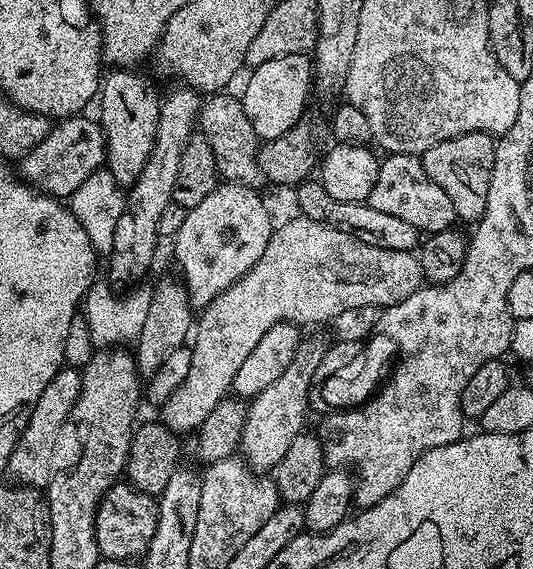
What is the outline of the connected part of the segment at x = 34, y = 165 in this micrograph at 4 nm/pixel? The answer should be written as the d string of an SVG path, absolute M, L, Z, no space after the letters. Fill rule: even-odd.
M89 115L68 116L57 121L50 133L40 143L32 146L26 156L21 157L21 179L31 188L36 188L46 196L69 198L73 192L80 190L80 185L106 162L106 136L97 119L89 120Z

